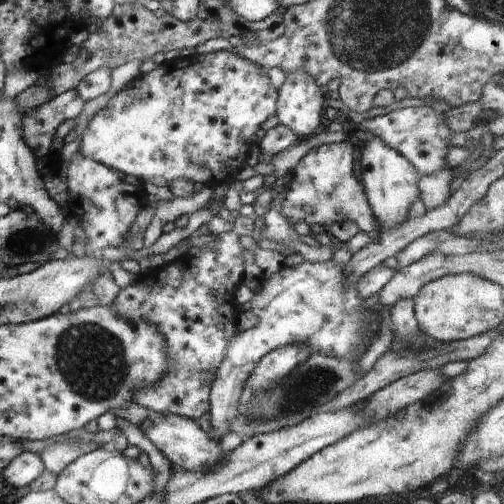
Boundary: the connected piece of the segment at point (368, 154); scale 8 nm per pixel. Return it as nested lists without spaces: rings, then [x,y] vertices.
[[[373,137],[367,142],[362,150],[360,162],[362,163],[363,190],[376,219],[382,226],[380,231],[402,225],[410,218],[407,216],[409,207],[420,197],[417,185],[422,176],[408,160],[388,147],[379,137]]]

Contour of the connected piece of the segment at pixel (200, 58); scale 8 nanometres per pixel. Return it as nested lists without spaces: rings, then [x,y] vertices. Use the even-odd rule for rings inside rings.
[[[219,51],[214,54],[195,54],[191,57],[180,57],[172,62],[164,62],[154,68],[146,75],[139,75],[131,80],[129,86],[123,91],[117,93],[110,99],[106,107],[100,110],[96,116],[92,118],[86,129],[80,135],[81,148],[78,150],[83,156],[92,158],[99,164],[108,166],[118,173],[124,175],[135,176],[141,185],[149,183],[158,187],[169,187],[173,181],[183,179],[192,182],[194,186],[200,187],[218,187],[220,185],[230,186],[235,180],[239,172],[247,166],[247,160],[251,154],[254,143],[254,136],[260,130],[262,124],[269,118],[277,114],[277,97],[278,92],[271,84],[266,69],[257,63],[248,61],[247,59],[238,58],[236,53],[232,51]]]

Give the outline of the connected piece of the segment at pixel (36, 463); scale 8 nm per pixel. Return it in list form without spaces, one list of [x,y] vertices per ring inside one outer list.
[[[28,451],[18,452],[6,469],[3,470],[4,478],[14,487],[30,485],[42,472],[44,466],[40,456]]]

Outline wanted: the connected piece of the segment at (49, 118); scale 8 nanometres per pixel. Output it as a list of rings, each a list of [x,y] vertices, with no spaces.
[[[75,89],[50,99],[23,116],[23,136],[30,150],[39,160],[48,157],[54,148],[54,140],[59,125],[76,118],[83,110],[85,100]]]

